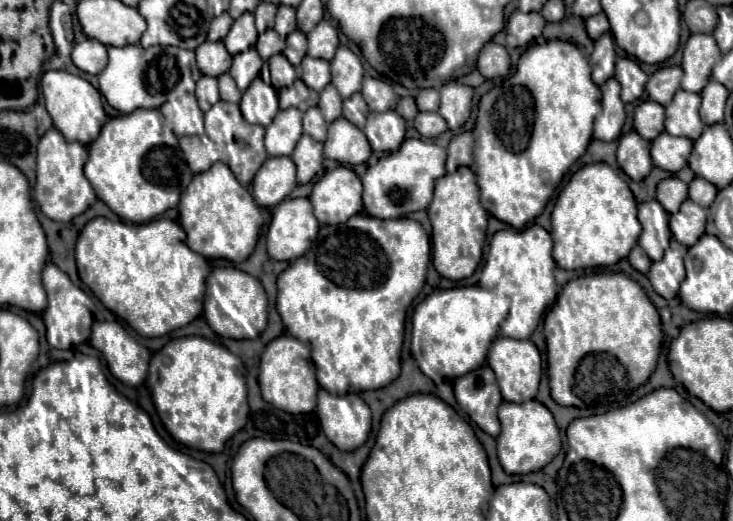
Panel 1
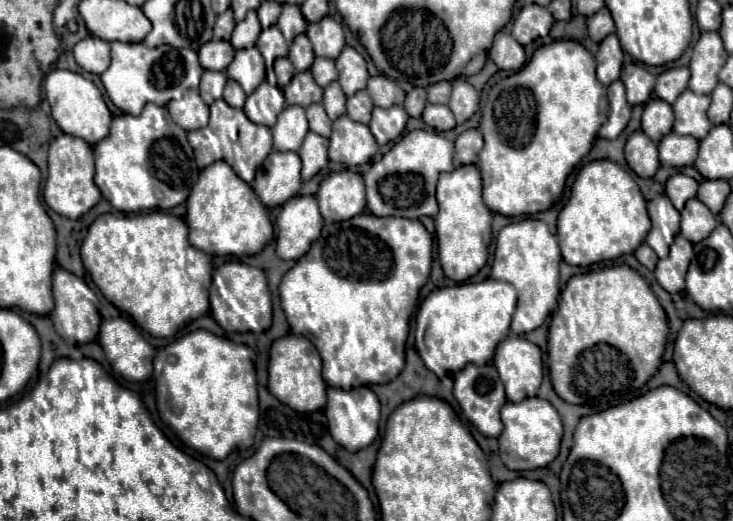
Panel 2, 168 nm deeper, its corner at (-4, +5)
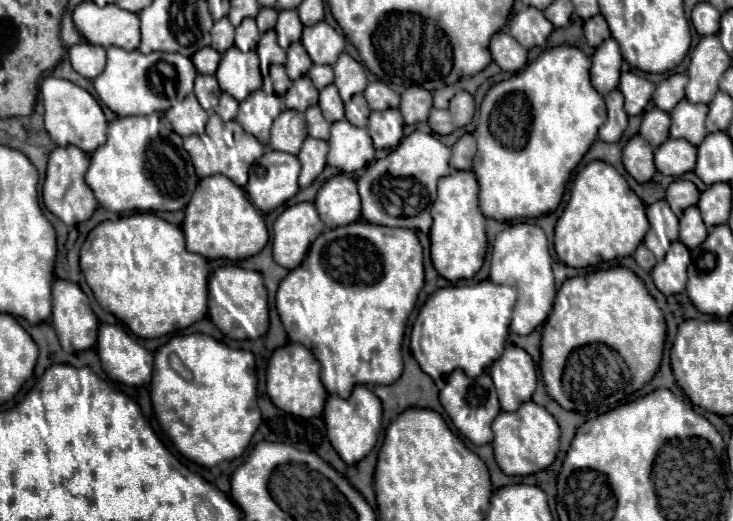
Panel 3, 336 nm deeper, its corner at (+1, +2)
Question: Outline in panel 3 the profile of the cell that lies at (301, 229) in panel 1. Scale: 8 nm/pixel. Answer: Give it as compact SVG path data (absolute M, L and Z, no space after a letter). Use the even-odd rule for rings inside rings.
M313 202L287 206L273 224L273 260L289 270L297 268L321 230L323 222Z

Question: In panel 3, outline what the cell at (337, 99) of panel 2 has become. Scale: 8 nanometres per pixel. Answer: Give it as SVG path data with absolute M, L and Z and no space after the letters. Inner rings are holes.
M329 84L327 88L323 88L319 92L319 108L321 108L327 122L337 122L337 120L345 118L343 100L341 100L341 96L333 84Z

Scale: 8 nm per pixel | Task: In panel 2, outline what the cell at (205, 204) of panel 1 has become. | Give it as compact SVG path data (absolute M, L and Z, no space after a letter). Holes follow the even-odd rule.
M216 161L200 173L200 177L198 177L196 185L192 187L192 193L186 201L186 225L190 229L190 233L188 233L190 243L208 255L236 255L236 257L256 255L258 251L264 249L264 245L268 245L272 241L272 233L274 233L268 209L256 197L252 187L246 181L240 181L240 177L236 177L236 173L232 173L232 167L226 161Z

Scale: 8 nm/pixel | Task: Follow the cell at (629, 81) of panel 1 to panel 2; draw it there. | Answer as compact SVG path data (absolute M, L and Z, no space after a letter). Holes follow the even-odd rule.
M638 63L624 65L620 79L626 85L626 97L628 97L630 105L646 103L650 99L656 77L652 73L648 73L642 65L638 65Z

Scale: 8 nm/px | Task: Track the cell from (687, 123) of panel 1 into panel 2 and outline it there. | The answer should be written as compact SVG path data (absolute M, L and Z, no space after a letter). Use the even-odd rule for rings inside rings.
M686 89L672 105L674 117L676 117L674 119L674 133L704 139L712 127L712 123L706 117L708 105L710 105L708 95L698 95L698 93L692 93L690 89Z

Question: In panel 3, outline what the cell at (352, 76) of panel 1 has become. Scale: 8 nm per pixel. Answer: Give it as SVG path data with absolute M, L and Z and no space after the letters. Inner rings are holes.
M343 52L343 56L339 56L333 70L335 70L335 86L337 86L343 102L351 100L351 96L365 90L365 86L367 86L365 68L357 60L353 60L347 52Z

